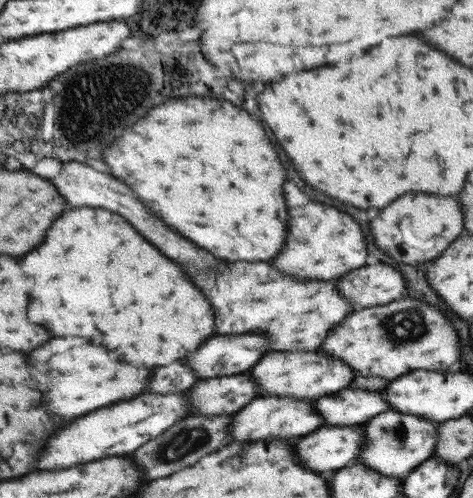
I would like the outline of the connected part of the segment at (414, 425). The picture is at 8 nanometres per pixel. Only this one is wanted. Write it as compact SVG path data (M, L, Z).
M393 410L368 421L360 425L363 428L362 436L366 435L366 440L362 442L362 454L356 458L356 463L364 464L382 475L406 478L420 464L426 463L436 450L439 433L438 424L434 421Z

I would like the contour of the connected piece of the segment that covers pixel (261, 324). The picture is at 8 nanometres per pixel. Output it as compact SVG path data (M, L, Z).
M234 262L226 272L198 272L194 266L184 266L194 280L198 280L198 288L206 292L214 307L214 323L218 335L235 335L244 333L260 333L268 337L268 352L270 351L318 351L318 346L328 338L332 328L336 328L355 308L344 295L340 296L338 286L326 280L298 280L288 276L266 262Z

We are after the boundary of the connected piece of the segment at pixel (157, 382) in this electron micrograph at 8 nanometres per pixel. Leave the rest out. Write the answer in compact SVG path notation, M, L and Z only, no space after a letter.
M182 360L174 361L170 366L156 370L156 374L150 378L150 384L146 386L144 392L162 395L185 392L200 381L200 377L196 377L196 373L192 371L192 367L188 363L184 363Z

